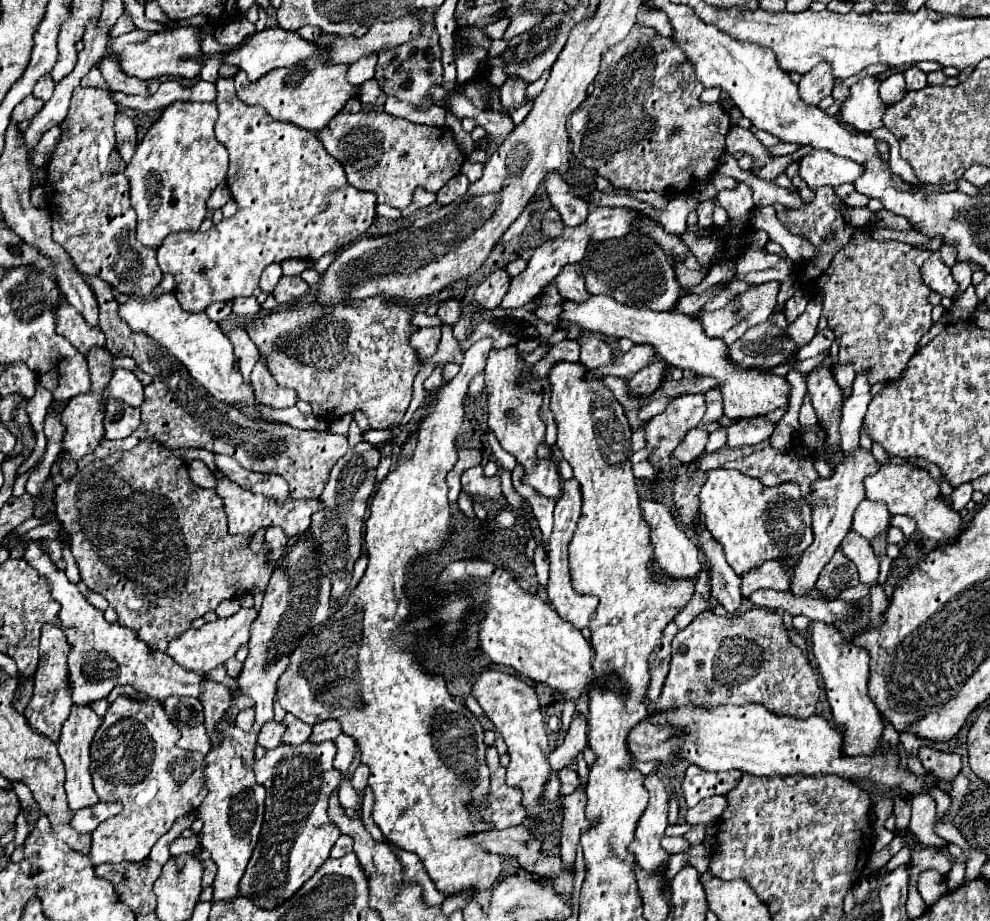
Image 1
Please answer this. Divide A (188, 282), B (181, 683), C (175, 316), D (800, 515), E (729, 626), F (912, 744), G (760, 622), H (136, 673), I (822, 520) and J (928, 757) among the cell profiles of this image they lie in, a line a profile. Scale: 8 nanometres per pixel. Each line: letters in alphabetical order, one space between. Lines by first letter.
A
B H
C
D
E G
F
I
J

